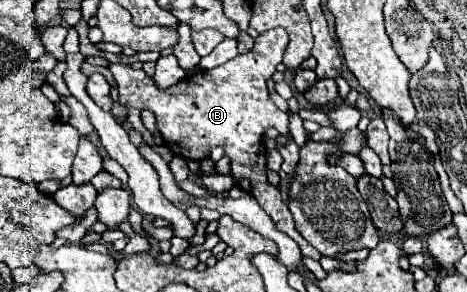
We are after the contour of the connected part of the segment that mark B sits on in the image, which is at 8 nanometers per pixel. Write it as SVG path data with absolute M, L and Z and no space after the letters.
M283 27L269 29L255 39L249 53L237 55L211 71L195 71L193 77L189 75L167 89L159 89L153 77L149 77L143 69L133 69L119 63L109 65L109 69L119 87L119 103L153 111L161 137L171 153L187 161L203 161L213 147L223 147L225 155L231 159L231 177L235 185L259 201L275 225L299 243L305 257L319 261L321 253L295 229L291 211L283 205L281 191L267 181L267 149L263 145L263 133L267 127L275 127L281 135L289 131L289 115L273 105L267 91L267 79L273 77L277 65L281 63L285 47L287 31L283 31Z

